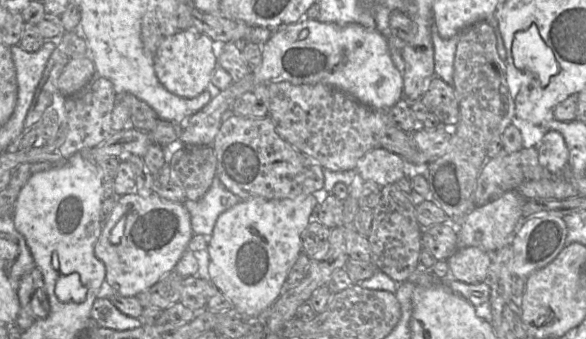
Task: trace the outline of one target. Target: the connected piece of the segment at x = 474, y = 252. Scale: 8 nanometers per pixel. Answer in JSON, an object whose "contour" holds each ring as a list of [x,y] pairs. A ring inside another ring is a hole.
{"contour":[[[478,247],[458,248],[448,259],[450,276],[467,284],[487,281],[490,254]]]}

